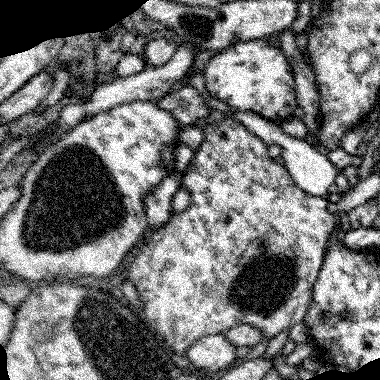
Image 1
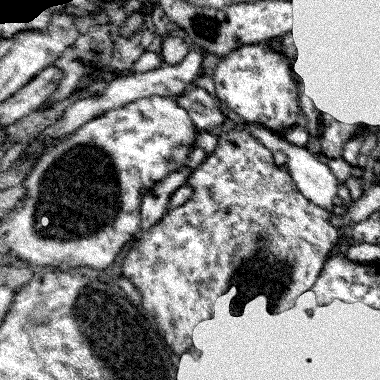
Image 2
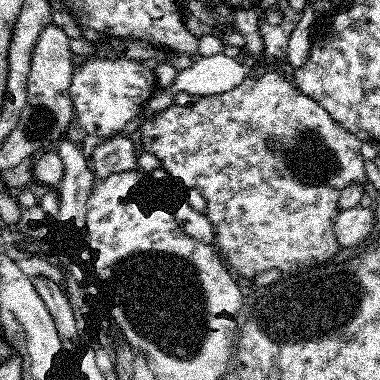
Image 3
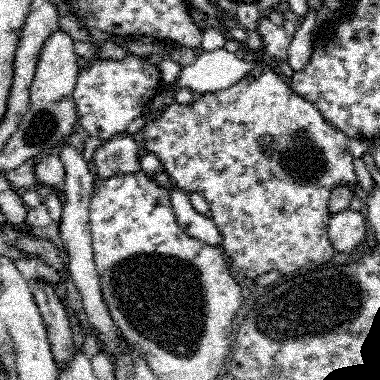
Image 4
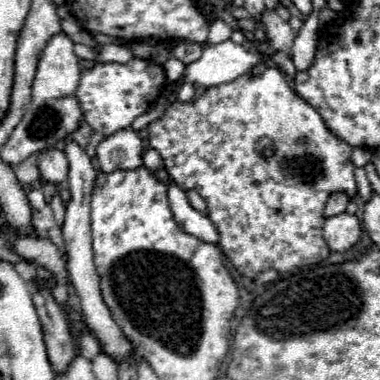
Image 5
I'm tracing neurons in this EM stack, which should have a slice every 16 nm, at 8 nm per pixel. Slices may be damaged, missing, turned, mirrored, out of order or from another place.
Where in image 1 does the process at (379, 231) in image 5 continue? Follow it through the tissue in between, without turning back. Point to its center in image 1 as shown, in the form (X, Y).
(241, 379)

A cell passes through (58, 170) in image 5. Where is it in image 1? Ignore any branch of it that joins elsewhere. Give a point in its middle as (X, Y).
(157, 52)

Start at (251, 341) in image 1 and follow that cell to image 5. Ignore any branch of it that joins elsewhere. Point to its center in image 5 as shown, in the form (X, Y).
(338, 202)

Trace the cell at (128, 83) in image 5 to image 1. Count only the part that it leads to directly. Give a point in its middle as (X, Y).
(254, 75)

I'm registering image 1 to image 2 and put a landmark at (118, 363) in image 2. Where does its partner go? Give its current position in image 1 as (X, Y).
(117, 375)

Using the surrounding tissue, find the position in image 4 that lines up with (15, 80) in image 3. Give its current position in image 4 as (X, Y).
(18, 85)

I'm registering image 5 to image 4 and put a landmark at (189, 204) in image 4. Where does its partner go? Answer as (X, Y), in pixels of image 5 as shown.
(185, 201)

